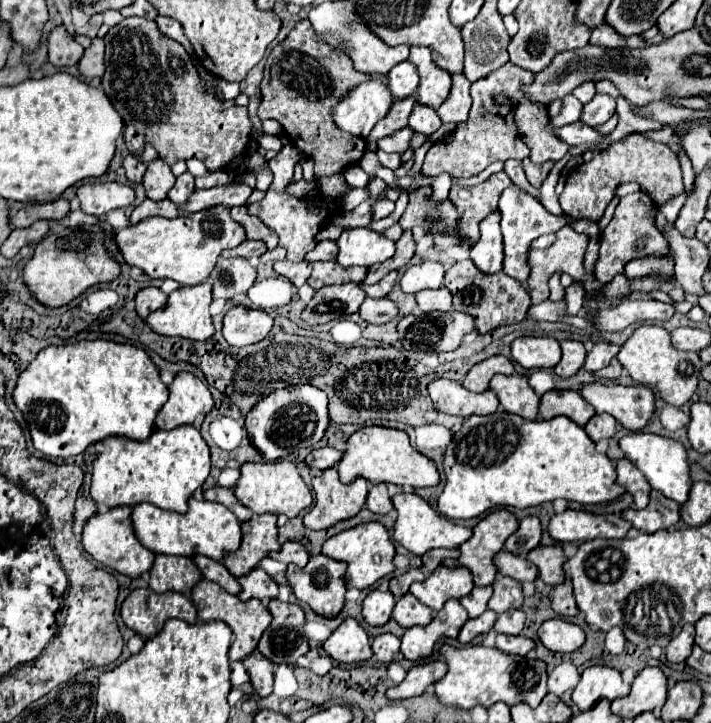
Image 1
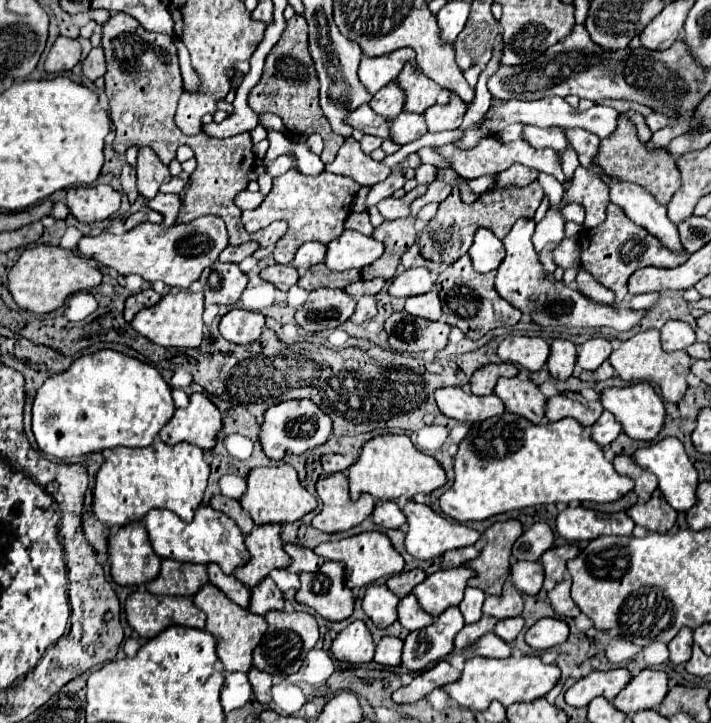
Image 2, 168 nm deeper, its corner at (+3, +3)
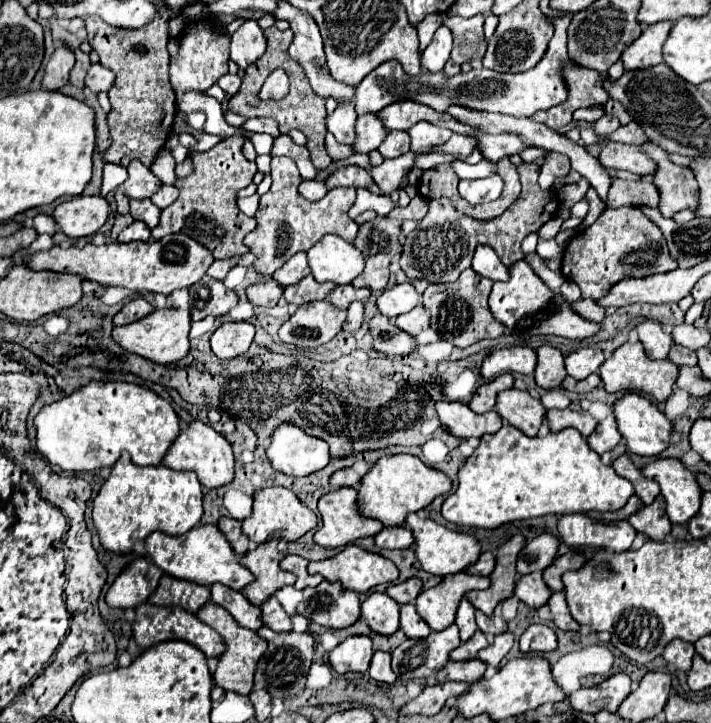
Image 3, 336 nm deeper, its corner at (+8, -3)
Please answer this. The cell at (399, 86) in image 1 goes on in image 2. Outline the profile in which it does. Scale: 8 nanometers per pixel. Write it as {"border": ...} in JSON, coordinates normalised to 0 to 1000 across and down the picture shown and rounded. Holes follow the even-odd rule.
{"border":[[[549,112],[549,118],[540,118],[520,140],[520,148],[546,162],[554,165],[565,151],[568,151],[568,140],[571,140],[571,129],[565,129],[560,112]]]}

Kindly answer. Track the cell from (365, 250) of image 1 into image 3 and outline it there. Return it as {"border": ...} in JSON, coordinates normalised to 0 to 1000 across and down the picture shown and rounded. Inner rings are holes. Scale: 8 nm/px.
{"border":[[[457,325],[449,336],[443,336],[432,347],[432,361],[446,391],[468,389],[471,394],[494,391],[513,369],[508,347],[474,325]]]}

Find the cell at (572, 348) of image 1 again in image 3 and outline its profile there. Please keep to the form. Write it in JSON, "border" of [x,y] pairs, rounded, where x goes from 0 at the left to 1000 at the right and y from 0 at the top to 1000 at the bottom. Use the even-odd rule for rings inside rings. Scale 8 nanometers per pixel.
{"border":[[[761,477],[755,483],[755,508],[752,508],[755,533],[764,538],[783,538],[795,521],[797,513],[792,508],[789,485],[775,477]]]}

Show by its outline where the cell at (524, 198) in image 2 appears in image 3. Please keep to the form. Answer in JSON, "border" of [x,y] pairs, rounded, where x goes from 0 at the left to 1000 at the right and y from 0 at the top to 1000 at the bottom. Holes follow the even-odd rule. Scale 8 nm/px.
{"border":[[[738,225],[730,228],[730,248],[733,248],[733,270],[730,275],[705,297],[696,300],[691,306],[671,306],[665,300],[657,300],[651,295],[643,295],[640,286],[634,284],[632,275],[620,272],[620,275],[609,275],[603,281],[603,295],[589,306],[586,317],[581,317],[570,336],[567,336],[567,347],[564,347],[564,375],[578,386],[598,386],[601,391],[637,391],[643,389],[643,383],[648,380],[648,375],[662,369],[662,355],[671,339],[688,339],[696,344],[696,350],[702,353],[702,358],[707,361],[707,367],[719,369],[722,364],[738,358],[738,350],[733,347],[733,333],[744,325],[761,317],[761,311],[767,311],[772,306],[772,300],[778,303],[786,292],[786,272],[778,261],[764,264],[755,253],[758,245],[758,228],[755,225]]]}

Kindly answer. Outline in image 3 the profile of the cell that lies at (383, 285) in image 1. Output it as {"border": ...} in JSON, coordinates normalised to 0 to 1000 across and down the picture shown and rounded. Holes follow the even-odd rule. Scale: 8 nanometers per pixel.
{"border":[[[477,394],[463,405],[463,416],[477,427],[488,427],[494,416],[513,419],[519,408],[522,408],[519,400],[499,400],[496,394]]]}

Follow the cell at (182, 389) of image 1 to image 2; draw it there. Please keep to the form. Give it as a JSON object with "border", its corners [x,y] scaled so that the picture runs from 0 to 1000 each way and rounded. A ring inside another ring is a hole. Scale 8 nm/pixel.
{"border":[[[270,544],[264,563],[250,563],[236,588],[228,591],[225,607],[236,615],[264,610],[281,621],[298,621],[309,588],[312,574],[307,563],[287,544]]]}

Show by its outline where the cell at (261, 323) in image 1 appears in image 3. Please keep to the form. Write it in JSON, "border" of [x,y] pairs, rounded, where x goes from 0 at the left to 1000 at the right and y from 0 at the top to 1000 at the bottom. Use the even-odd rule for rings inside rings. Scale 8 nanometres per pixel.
{"border":[[[345,444],[314,447],[297,463],[297,485],[308,497],[328,497],[353,480],[356,466],[359,466],[359,452],[353,447]]]}

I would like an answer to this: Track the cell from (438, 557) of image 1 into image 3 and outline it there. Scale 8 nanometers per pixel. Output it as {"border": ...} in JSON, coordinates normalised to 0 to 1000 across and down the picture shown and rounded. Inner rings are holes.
{"border":[[[685,762],[679,765],[668,781],[660,784],[657,793],[668,793],[668,795],[691,795],[693,793],[693,784],[696,784],[696,765]]]}

